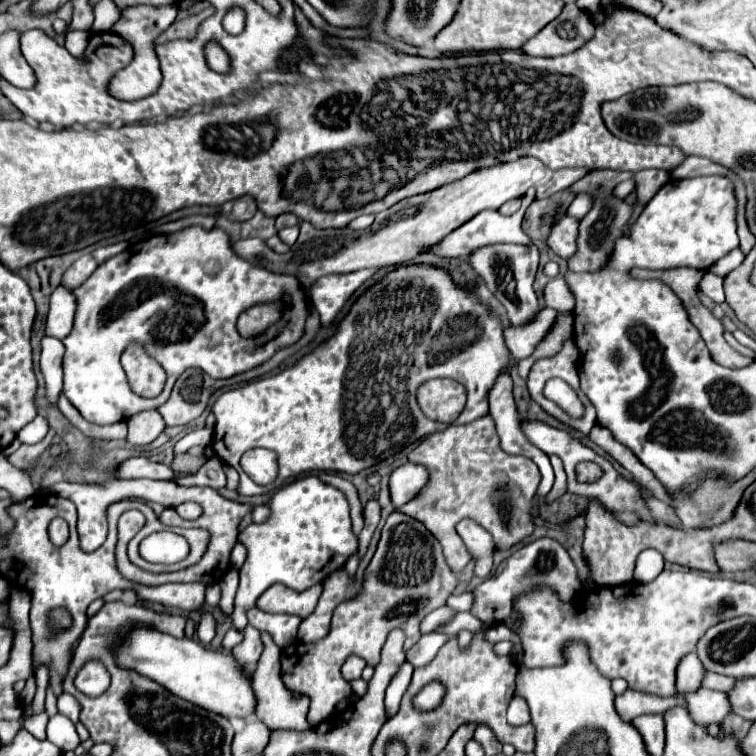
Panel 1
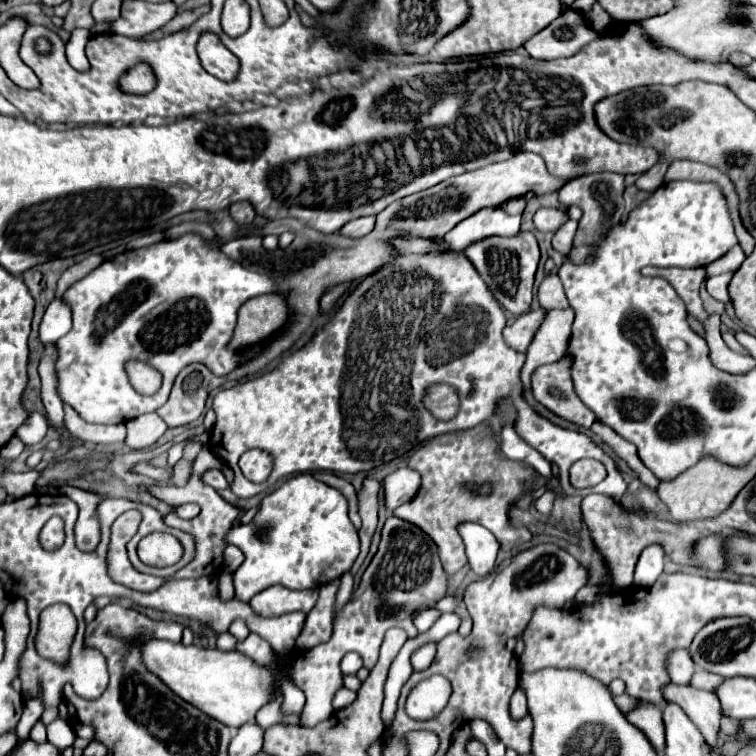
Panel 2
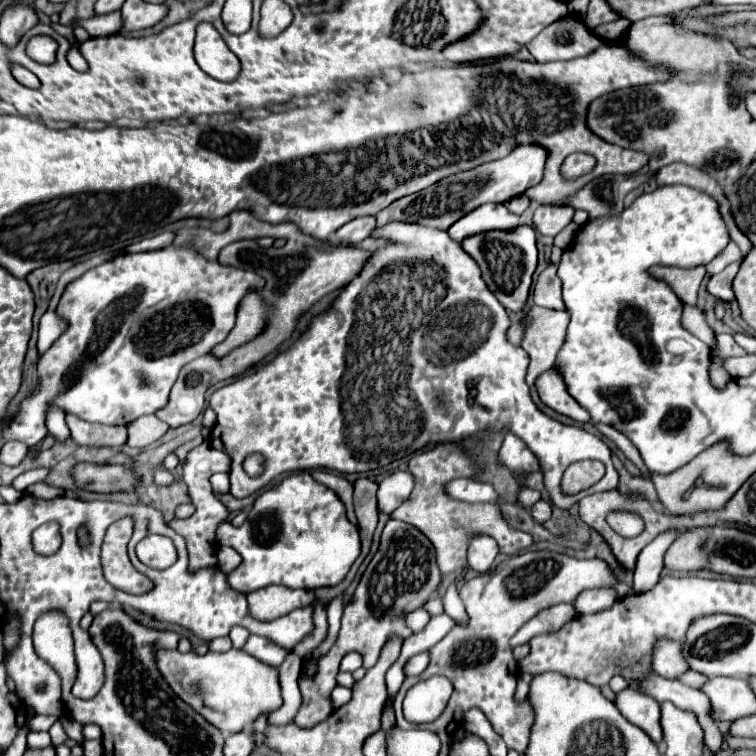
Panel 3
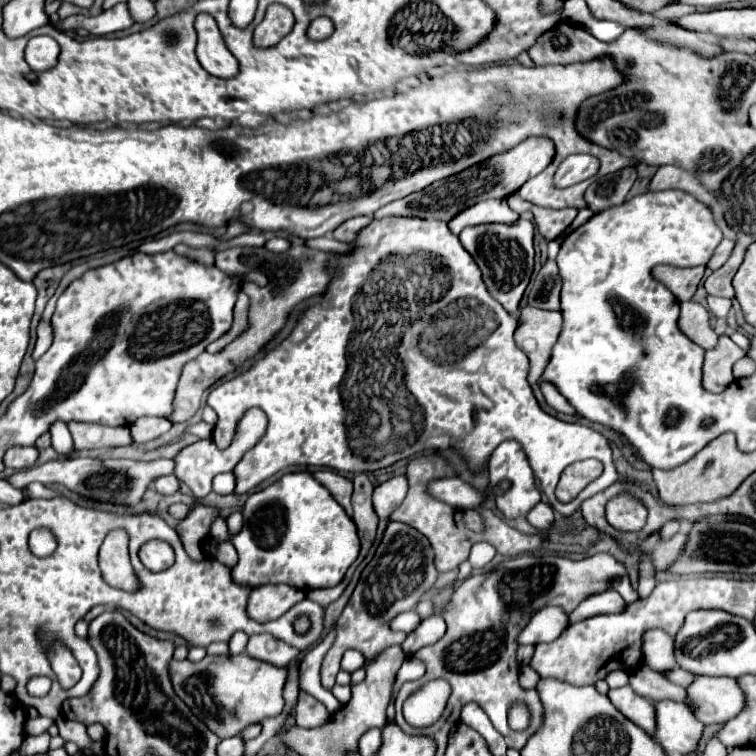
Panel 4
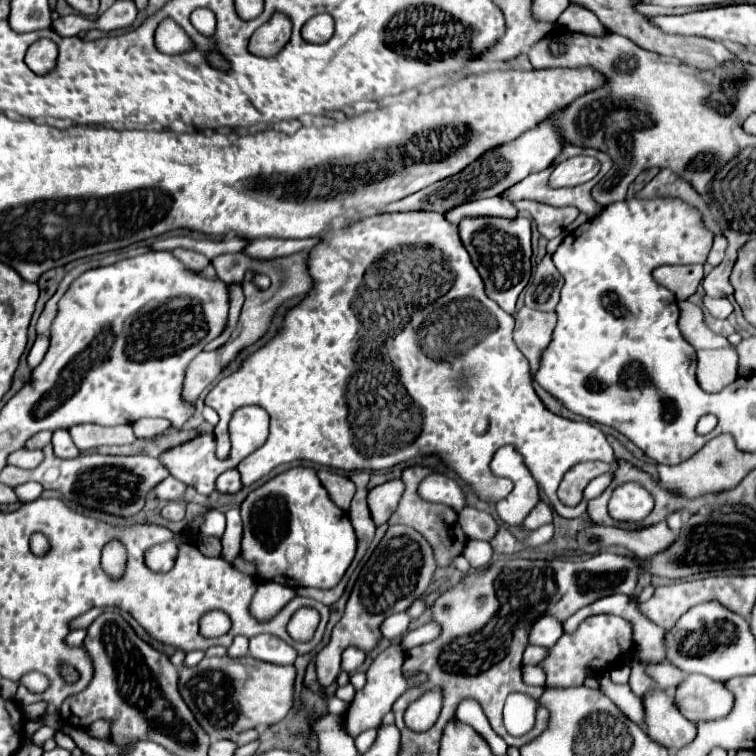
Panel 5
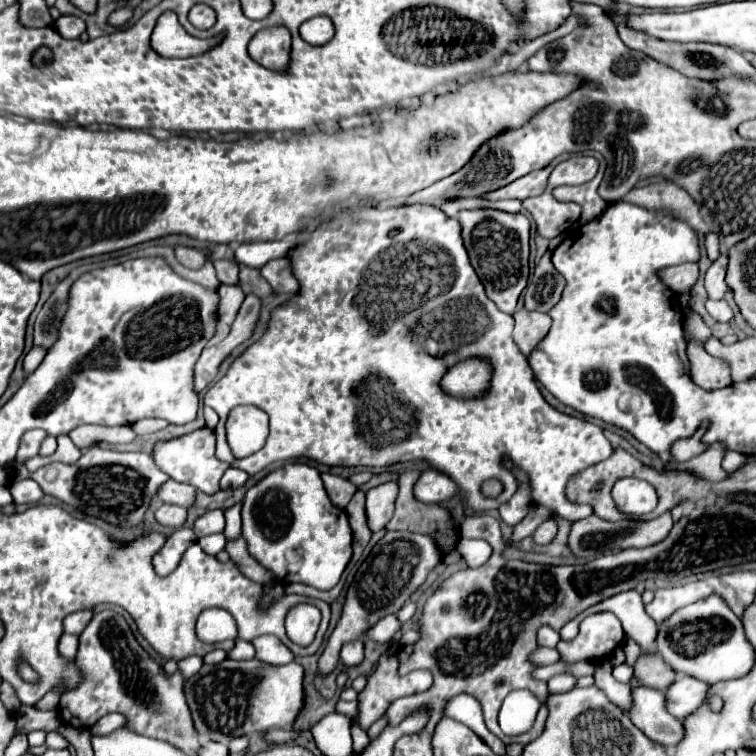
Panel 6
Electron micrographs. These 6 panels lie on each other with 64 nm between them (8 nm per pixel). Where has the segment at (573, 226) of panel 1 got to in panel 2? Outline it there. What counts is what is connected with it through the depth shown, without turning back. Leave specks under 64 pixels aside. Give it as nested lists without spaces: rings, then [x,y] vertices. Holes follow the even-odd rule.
[[[568,220],[564,224],[564,228],[560,228],[556,234],[554,234],[554,248],[572,248],[572,240],[574,240],[574,234],[576,234],[576,228],[578,228],[578,222],[574,220]]]

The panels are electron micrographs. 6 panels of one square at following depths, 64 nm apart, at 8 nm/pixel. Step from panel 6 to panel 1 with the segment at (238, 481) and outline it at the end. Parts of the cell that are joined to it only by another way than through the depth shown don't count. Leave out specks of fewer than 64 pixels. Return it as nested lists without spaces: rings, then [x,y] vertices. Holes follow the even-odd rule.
[[[214,456],[194,476],[180,478],[178,484],[182,484],[182,486],[198,484],[198,486],[212,486],[214,490],[220,490],[220,488],[226,486],[226,476],[224,476],[224,470],[222,470],[222,462]]]

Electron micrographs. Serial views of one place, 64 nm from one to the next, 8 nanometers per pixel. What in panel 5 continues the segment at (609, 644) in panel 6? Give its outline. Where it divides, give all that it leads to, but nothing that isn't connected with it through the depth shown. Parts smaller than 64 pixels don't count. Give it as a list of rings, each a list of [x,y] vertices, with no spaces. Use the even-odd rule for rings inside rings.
[[[598,614],[586,618],[574,634],[562,634],[562,638],[550,648],[550,656],[544,660],[546,670],[546,686],[550,688],[570,688],[582,686],[586,674],[584,670],[590,668],[594,672],[606,672],[616,664],[622,664],[626,656],[634,650],[632,642],[632,628],[630,624],[614,614]]]

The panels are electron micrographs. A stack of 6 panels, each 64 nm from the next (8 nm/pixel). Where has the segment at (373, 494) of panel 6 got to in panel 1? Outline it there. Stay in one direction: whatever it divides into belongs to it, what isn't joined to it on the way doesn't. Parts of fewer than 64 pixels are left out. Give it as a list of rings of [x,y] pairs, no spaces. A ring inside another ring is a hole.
[[[402,464],[390,474],[390,500],[398,510],[408,500],[412,500],[428,482],[428,472],[424,466],[418,464]]]

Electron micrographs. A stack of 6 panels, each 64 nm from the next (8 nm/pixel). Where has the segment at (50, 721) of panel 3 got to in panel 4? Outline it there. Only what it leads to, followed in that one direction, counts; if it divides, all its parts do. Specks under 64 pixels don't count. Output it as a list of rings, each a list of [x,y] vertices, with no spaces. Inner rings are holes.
[[[44,716],[28,719],[25,722],[25,732],[27,735],[36,736],[45,732],[53,723],[54,720]]]

